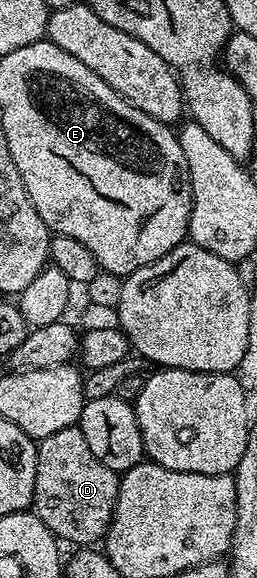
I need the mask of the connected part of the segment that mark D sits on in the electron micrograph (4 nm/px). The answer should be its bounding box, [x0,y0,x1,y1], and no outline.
[33,426,120,546]

